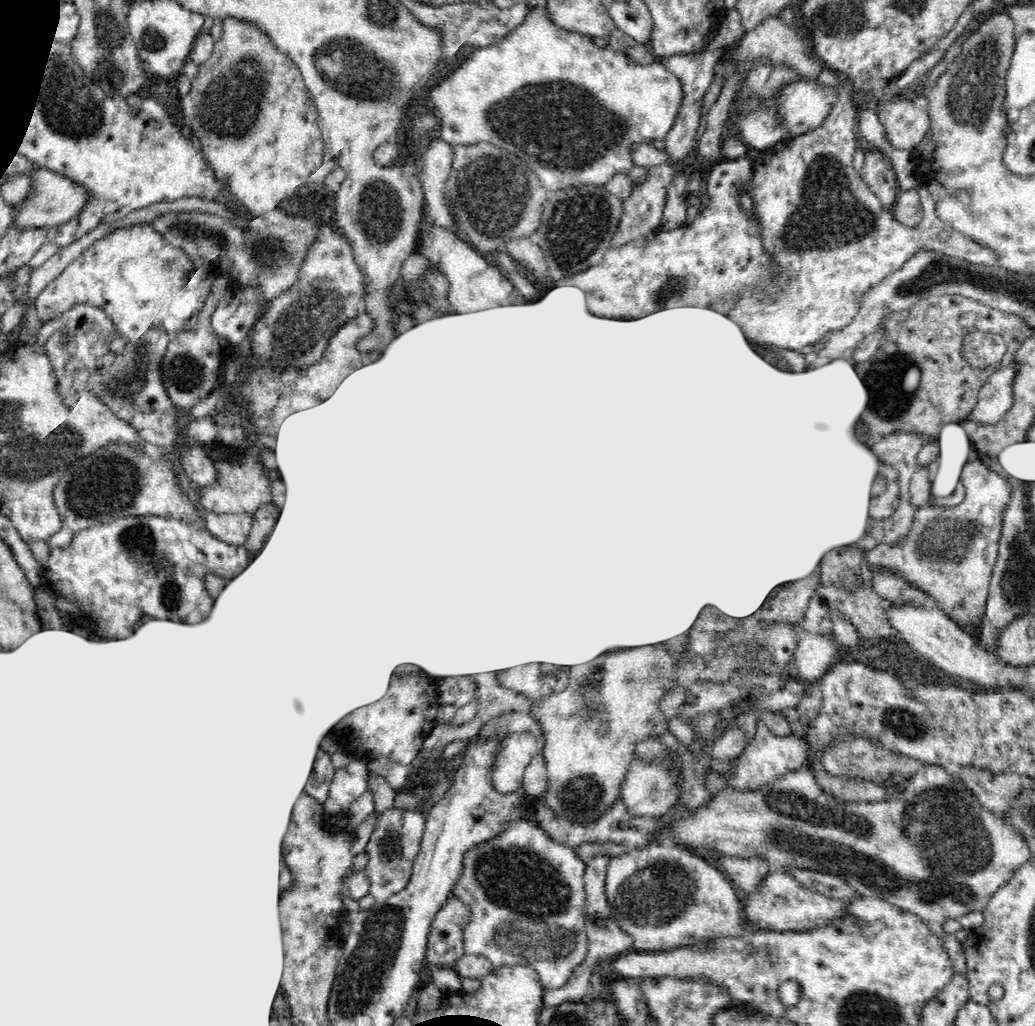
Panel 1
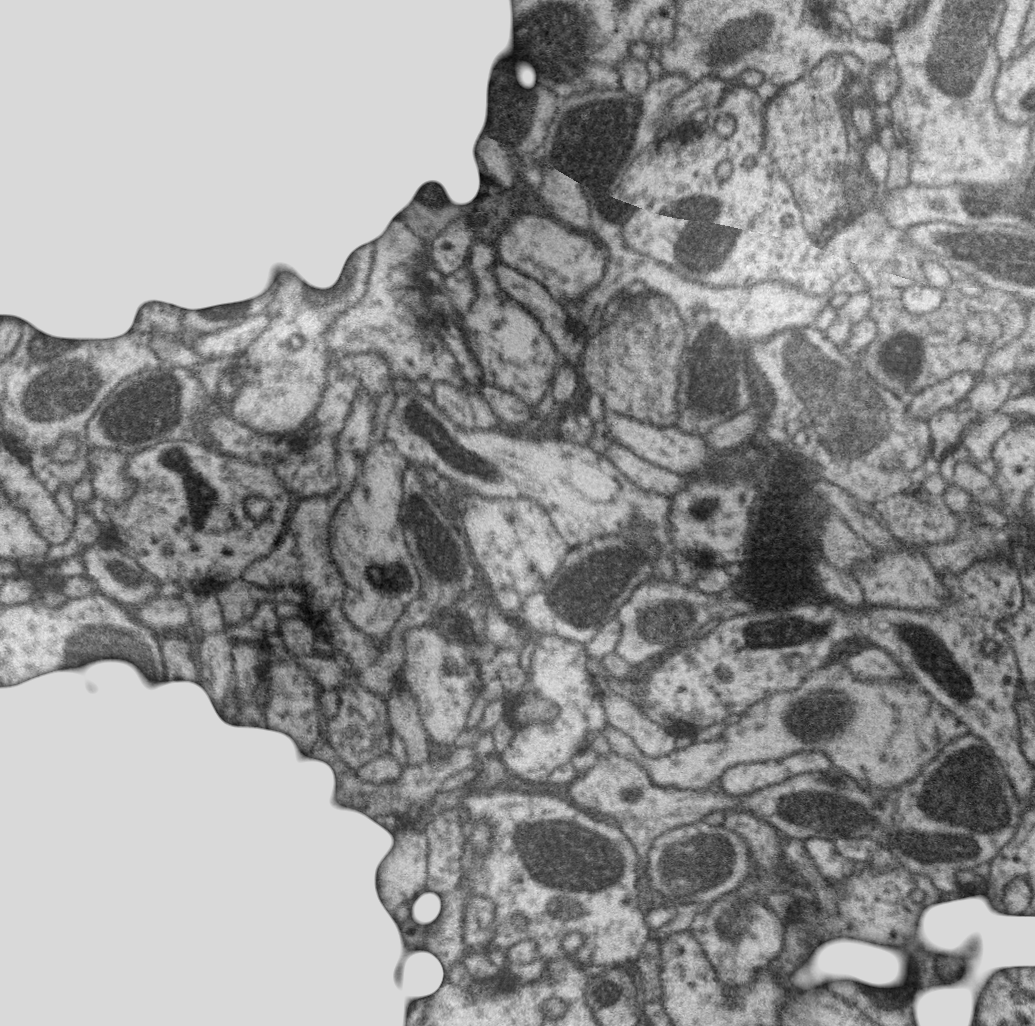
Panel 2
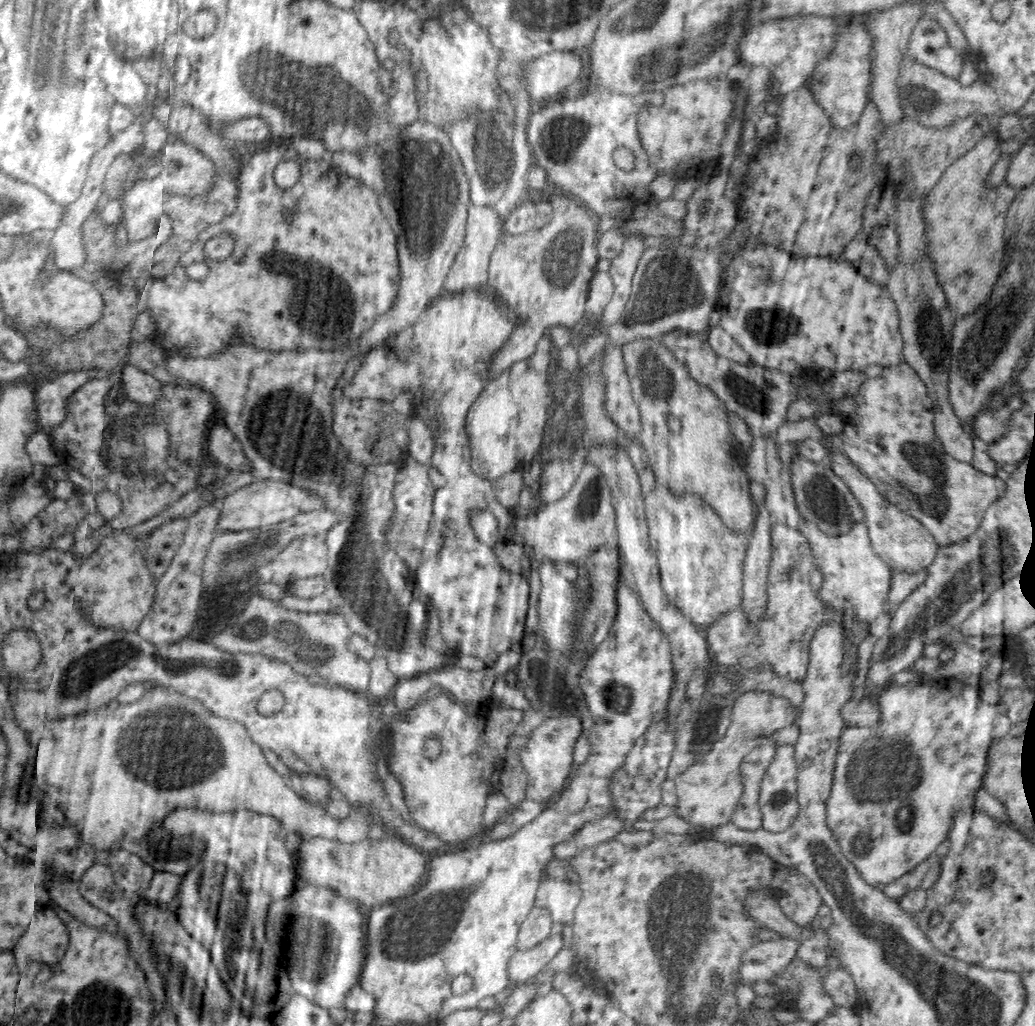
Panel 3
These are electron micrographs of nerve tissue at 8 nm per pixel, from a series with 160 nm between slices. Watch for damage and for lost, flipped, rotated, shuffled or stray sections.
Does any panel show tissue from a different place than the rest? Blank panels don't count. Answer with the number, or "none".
none

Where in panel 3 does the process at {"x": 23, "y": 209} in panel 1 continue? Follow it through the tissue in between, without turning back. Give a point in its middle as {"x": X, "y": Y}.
{"x": 966, "y": 231}

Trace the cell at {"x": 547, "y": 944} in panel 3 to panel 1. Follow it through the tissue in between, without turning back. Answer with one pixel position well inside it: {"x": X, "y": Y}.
{"x": 445, "y": 943}

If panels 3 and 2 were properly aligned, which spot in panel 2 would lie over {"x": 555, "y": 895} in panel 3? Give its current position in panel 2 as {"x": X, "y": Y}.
{"x": 426, "y": 852}

